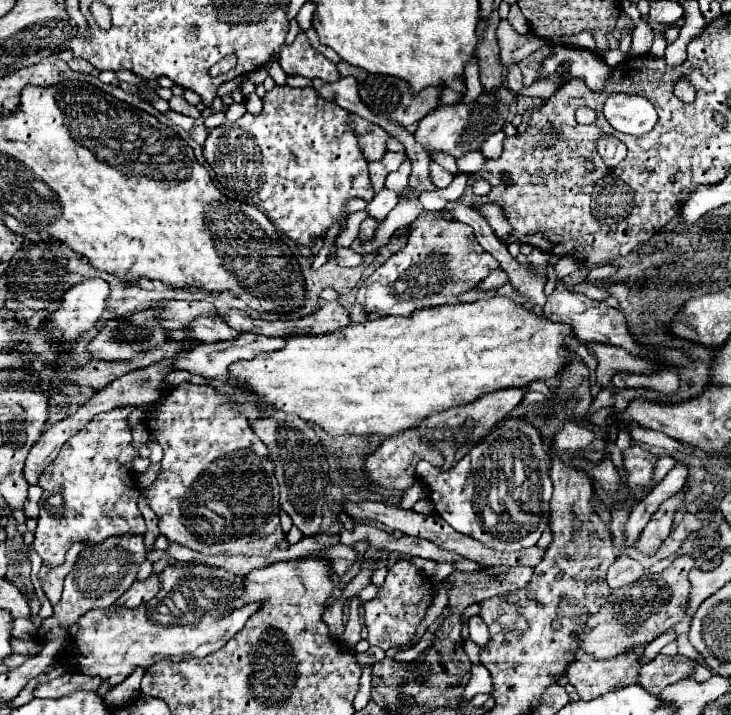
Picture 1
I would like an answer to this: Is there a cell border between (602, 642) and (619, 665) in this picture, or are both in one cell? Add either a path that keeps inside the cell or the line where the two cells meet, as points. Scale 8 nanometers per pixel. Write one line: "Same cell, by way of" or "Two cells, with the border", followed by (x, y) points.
Two cells, with the border (575, 657), (584, 653), (593, 656), (596, 660), (607, 660), (614, 658), (614, 656), (619, 656), (621, 653), (640, 650)

